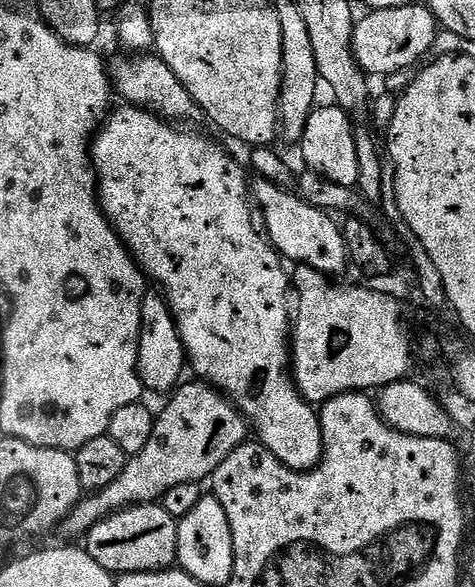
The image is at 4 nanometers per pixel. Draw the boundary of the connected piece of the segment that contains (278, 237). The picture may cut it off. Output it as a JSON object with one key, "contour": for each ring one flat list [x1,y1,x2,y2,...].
{"contour":[[258,177,252,183,252,199,262,210,260,223,271,247,283,260,294,265,311,267,331,277,342,277,348,267,348,256,343,228,334,224,329,214,318,207,308,205,293,190,270,183]]}

